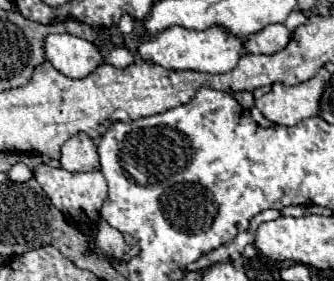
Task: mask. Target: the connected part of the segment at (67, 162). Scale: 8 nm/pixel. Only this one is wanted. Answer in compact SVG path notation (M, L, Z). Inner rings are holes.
M79 132L77 136L69 138L61 150L61 166L69 172L93 172L99 170L99 156L93 140Z

